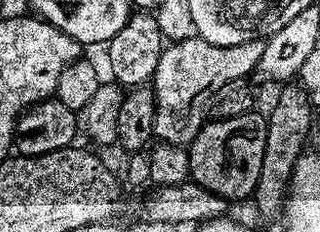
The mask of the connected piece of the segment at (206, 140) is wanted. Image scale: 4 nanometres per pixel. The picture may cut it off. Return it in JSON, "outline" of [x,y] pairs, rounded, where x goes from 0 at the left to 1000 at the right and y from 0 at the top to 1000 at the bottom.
{"outline":[[[781,487],[709,509],[663,509],[638,526],[634,547],[591,621],[594,767],[641,815],[688,841],[713,866],[731,858],[781,862],[797,802],[816,763],[819,694],[828,685],[828,591],[834,517],[816,491]]]}

